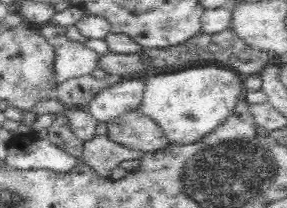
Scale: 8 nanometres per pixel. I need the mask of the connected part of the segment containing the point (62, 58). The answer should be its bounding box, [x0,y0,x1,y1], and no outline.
[37,22,100,84]

